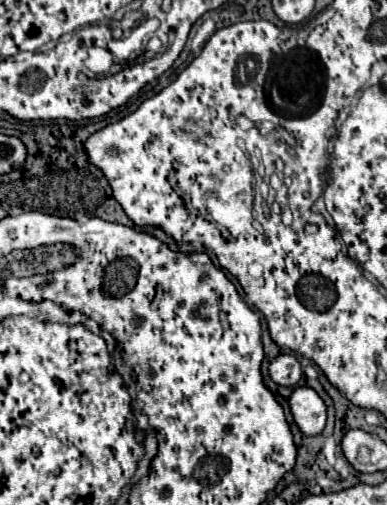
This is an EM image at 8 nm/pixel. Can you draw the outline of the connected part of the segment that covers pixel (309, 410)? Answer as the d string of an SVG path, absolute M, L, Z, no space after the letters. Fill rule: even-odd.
M295 387L295 391L289 397L289 407L303 435L319 435L325 429L325 403L311 387Z

